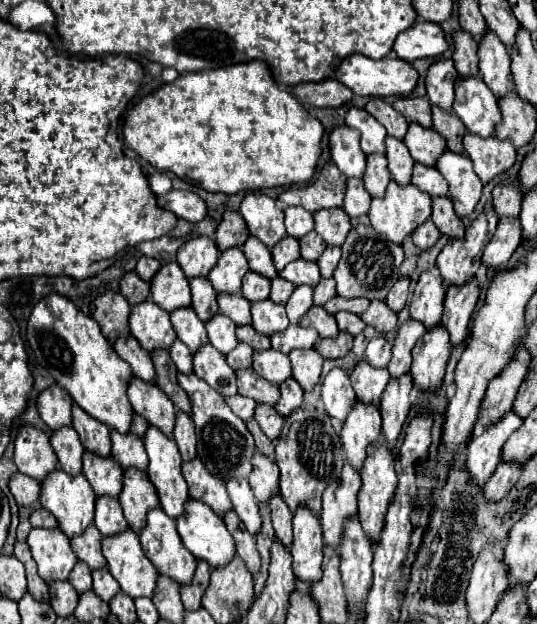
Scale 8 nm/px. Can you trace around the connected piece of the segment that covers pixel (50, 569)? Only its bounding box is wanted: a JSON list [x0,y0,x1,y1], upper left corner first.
[26,528,78,582]

